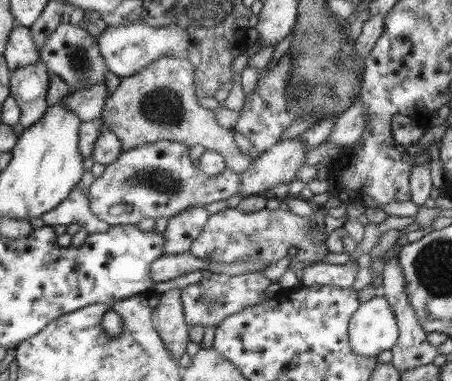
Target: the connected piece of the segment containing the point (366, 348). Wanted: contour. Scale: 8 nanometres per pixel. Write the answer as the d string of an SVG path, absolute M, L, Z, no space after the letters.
M379 294L359 303L349 323L349 342L356 354L371 357L394 347L398 324L387 302Z

